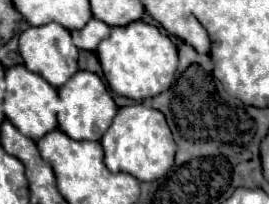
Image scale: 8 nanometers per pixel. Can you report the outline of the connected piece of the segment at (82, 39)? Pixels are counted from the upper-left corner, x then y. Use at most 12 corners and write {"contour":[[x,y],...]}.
{"contour":[[91,18],[73,30],[77,48],[95,52],[111,32],[105,22]]}

